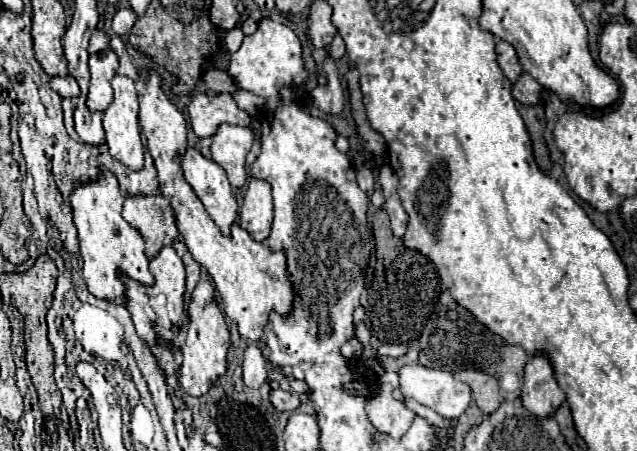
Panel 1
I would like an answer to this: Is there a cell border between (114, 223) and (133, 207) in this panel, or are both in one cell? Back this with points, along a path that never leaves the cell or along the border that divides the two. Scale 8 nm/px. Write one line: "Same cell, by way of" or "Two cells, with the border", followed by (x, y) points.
Two cells, with the border (125, 196), (122, 216), (144, 238), (145, 253), (150, 262)

